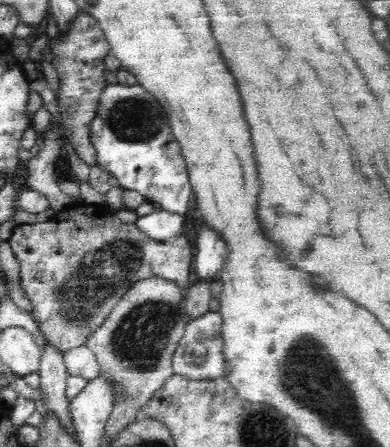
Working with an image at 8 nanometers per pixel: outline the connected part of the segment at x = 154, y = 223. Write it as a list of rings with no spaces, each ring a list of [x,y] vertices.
[[[156,209],[152,214],[138,217],[134,223],[136,227],[148,238],[158,242],[175,239],[182,234],[181,214],[172,214],[163,209]]]

